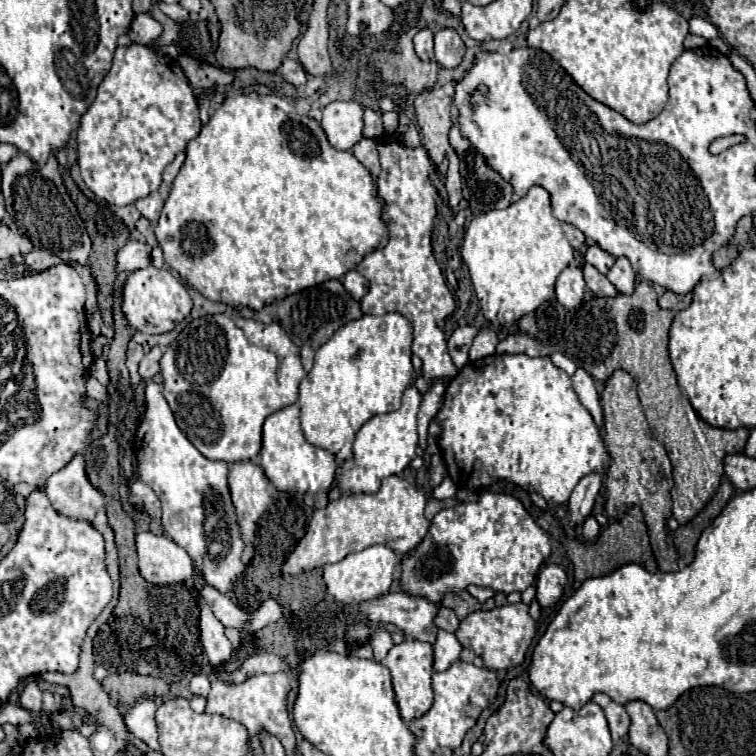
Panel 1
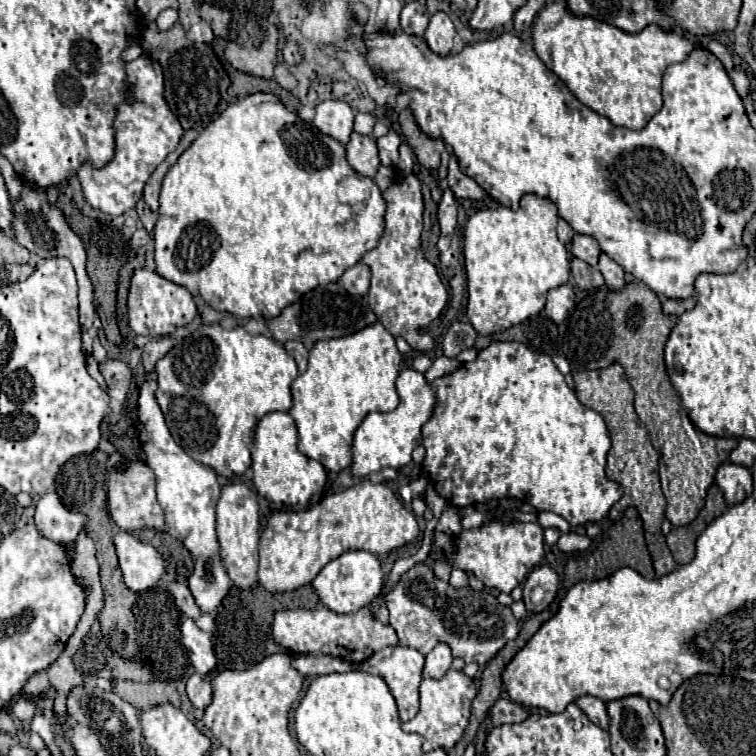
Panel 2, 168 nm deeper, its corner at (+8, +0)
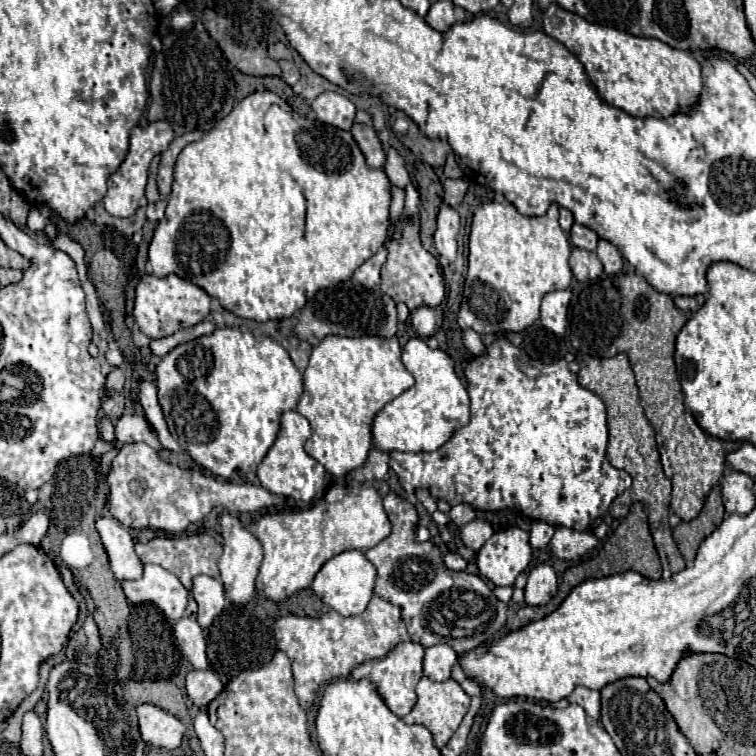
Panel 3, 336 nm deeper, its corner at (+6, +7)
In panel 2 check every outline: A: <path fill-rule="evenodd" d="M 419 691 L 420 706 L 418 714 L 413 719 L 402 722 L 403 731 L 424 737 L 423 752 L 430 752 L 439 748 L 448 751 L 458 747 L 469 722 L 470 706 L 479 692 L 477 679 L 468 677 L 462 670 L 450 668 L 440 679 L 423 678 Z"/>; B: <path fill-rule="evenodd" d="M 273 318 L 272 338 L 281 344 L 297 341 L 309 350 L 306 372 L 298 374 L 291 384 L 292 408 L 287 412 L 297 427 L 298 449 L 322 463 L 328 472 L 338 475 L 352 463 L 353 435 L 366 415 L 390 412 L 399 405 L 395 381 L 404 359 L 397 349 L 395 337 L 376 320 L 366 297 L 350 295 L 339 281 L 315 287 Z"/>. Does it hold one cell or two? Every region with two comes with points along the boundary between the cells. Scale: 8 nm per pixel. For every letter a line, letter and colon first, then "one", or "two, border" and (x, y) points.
A: one
B: two, border (377, 320), (349, 334), (320, 339), (309, 350)

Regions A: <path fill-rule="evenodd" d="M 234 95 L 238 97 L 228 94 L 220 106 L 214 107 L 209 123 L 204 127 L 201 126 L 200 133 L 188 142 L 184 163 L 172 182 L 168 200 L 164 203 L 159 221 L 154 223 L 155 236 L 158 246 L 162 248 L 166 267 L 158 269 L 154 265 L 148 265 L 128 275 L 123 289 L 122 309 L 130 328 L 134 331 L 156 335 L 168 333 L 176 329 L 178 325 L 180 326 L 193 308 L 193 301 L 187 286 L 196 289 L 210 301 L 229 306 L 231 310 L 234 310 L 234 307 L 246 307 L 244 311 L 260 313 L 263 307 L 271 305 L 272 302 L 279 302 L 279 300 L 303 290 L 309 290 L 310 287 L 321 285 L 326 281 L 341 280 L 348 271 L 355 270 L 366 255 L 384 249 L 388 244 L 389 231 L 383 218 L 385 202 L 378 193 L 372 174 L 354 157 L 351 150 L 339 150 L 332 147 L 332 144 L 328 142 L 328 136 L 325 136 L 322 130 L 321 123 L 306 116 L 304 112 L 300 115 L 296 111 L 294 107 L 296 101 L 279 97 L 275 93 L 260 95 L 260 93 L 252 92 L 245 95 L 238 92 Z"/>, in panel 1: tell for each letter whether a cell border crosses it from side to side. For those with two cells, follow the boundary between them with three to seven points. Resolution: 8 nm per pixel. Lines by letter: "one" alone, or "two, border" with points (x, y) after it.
A: two, border (166, 267), (177, 276), (187, 285)

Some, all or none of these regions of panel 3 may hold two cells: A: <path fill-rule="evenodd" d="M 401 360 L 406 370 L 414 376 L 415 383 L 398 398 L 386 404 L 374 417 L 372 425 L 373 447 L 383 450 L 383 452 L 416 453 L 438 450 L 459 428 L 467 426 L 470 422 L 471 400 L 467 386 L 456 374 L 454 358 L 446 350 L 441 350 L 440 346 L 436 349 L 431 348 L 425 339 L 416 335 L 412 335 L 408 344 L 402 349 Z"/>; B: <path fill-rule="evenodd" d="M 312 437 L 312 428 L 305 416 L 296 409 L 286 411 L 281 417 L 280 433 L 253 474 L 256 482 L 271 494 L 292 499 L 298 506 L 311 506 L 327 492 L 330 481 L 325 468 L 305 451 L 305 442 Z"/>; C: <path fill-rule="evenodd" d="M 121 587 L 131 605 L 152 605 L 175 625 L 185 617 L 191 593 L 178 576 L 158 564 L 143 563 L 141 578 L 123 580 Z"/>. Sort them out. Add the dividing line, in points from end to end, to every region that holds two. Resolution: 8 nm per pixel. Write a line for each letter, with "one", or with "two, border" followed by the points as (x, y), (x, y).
A: one
B: one
C: one

